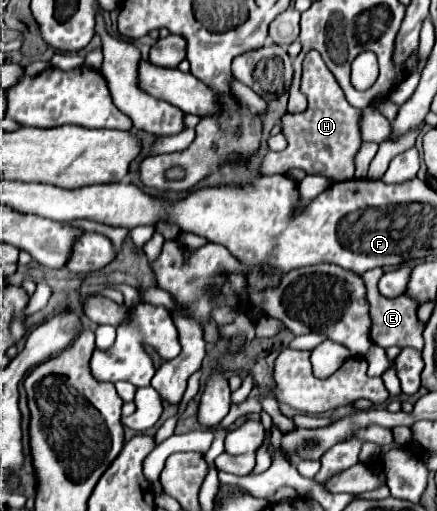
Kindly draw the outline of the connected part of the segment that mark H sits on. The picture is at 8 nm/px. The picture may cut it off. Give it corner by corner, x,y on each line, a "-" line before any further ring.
310,50
302,62
302,94
308,98
306,112
284,114
280,118
282,134
286,136
288,148
284,152
268,152
262,158
260,174
286,174
292,168
302,168
306,174
322,174
334,182
354,178
354,156
362,146
360,120
362,110
356,110
348,104
338,86
334,74
322,62
322,56
316,50

